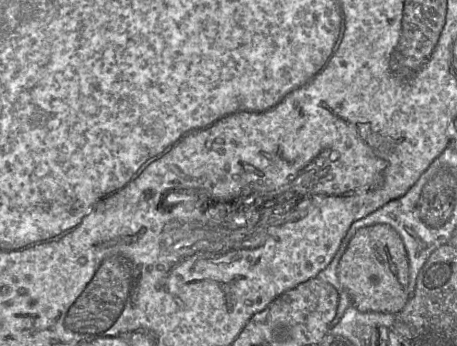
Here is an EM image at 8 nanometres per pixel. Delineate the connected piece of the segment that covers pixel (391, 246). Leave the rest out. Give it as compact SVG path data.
M372 224L356 231L337 266L340 284L359 312L399 313L408 298L409 263L402 238L388 224Z

